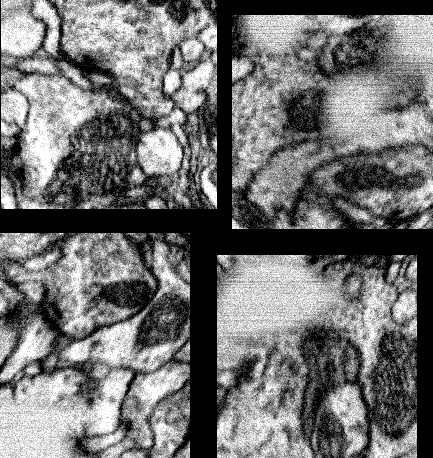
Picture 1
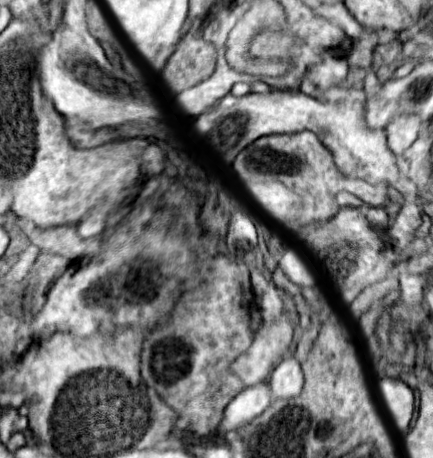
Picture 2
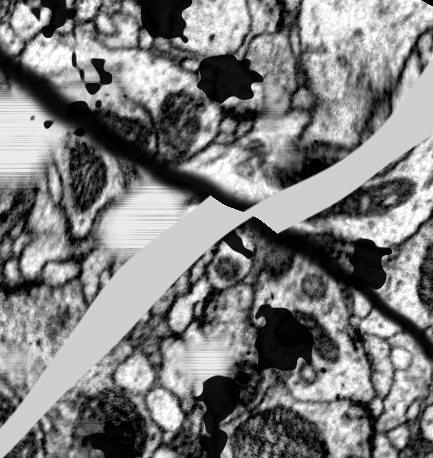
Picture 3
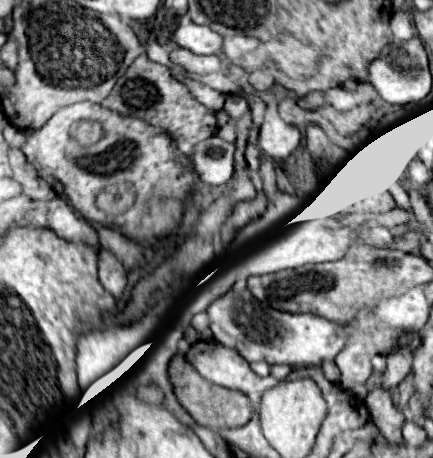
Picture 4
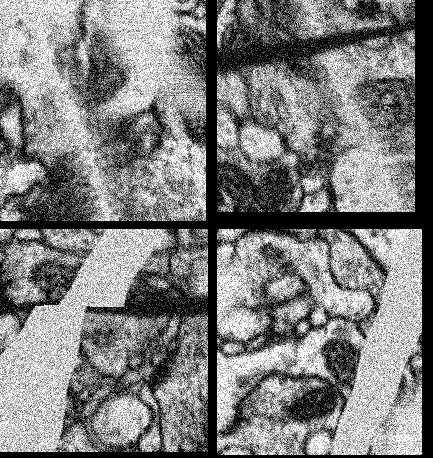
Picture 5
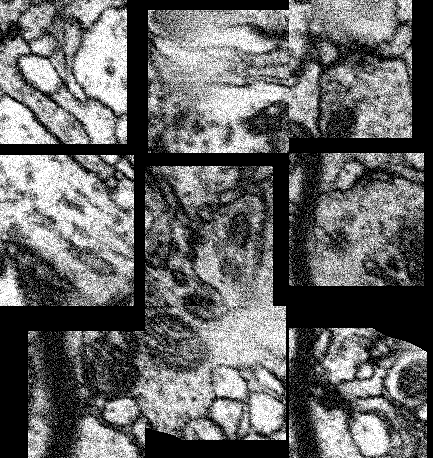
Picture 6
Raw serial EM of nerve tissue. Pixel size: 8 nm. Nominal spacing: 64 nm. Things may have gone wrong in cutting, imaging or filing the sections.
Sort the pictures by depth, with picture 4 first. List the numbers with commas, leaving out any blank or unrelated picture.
4, 3, 2, 5, 1, 6

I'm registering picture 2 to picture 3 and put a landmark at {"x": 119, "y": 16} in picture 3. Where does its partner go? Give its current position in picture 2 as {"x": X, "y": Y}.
{"x": 341, "y": 81}

